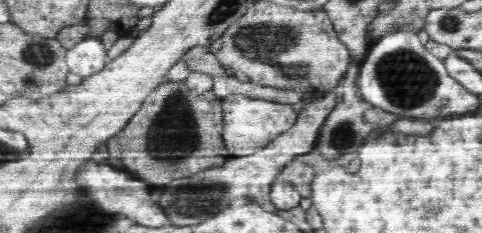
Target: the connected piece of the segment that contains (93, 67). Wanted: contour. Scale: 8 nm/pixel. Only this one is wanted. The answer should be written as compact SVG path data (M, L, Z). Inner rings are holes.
M84 38L77 46L68 49L66 54L70 72L83 79L99 72L107 61L107 51L99 39Z

